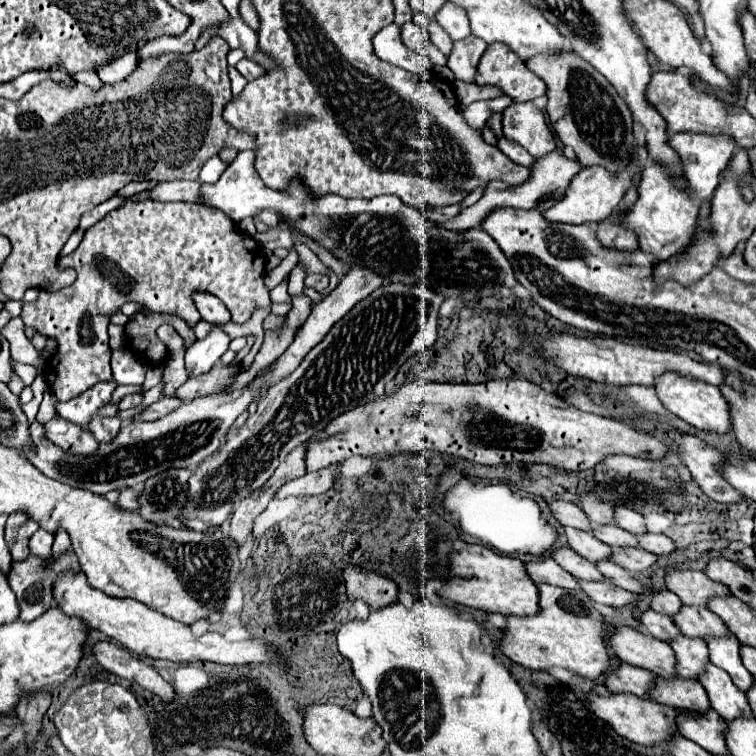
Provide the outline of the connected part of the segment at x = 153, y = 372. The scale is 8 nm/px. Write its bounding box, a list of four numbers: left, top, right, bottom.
[140,365,162,395]

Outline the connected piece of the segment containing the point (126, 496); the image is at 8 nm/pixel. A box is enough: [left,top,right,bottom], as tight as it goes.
[118,489,138,511]

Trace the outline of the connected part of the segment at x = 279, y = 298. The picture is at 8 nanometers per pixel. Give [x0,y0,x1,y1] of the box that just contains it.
[270,283,292,303]

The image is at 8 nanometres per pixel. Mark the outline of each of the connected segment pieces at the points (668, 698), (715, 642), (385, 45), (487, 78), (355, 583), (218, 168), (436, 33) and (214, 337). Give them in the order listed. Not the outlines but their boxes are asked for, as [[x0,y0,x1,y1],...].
[[652,679,710,713],[706,635,754,693],[374,25,430,73],[478,43,546,101],[344,563,398,609],[198,155,226,183],[428,19,452,57],[184,329,230,377]]

